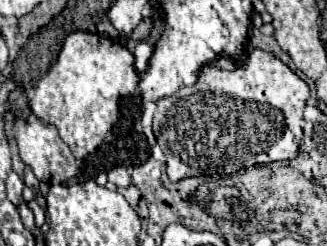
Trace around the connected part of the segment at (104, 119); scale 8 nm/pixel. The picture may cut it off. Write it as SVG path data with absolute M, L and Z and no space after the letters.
M76 31L66 37L58 61L38 81L30 109L38 119L58 129L62 141L72 149L76 159L84 159L118 123L120 99L134 95L138 81L134 55L124 45L100 37L98 33Z

